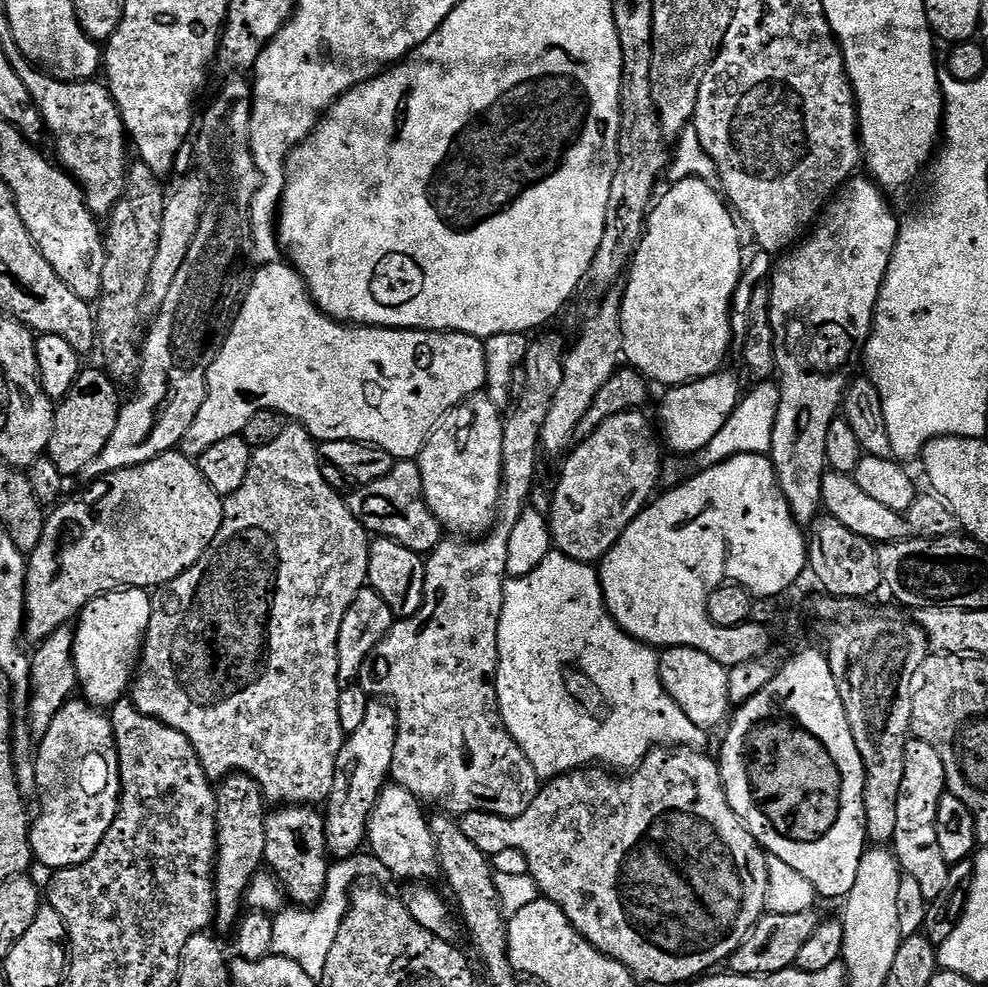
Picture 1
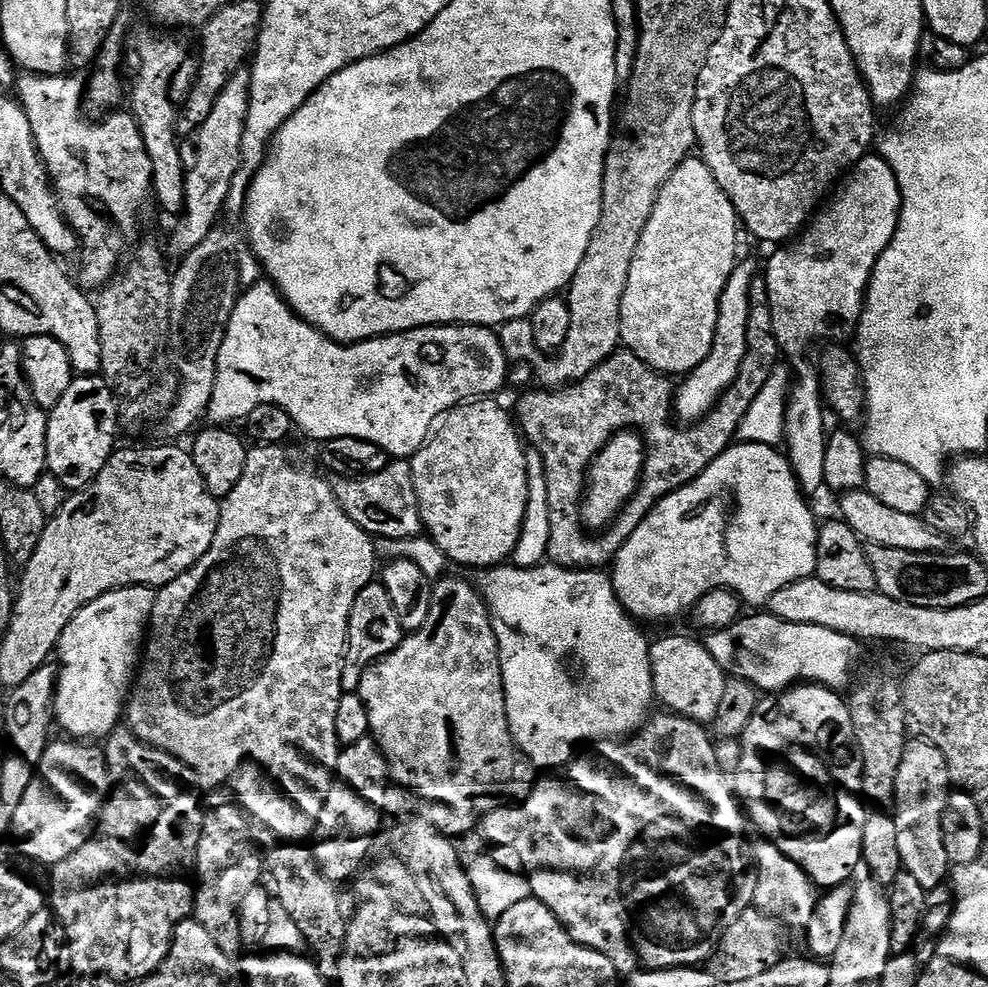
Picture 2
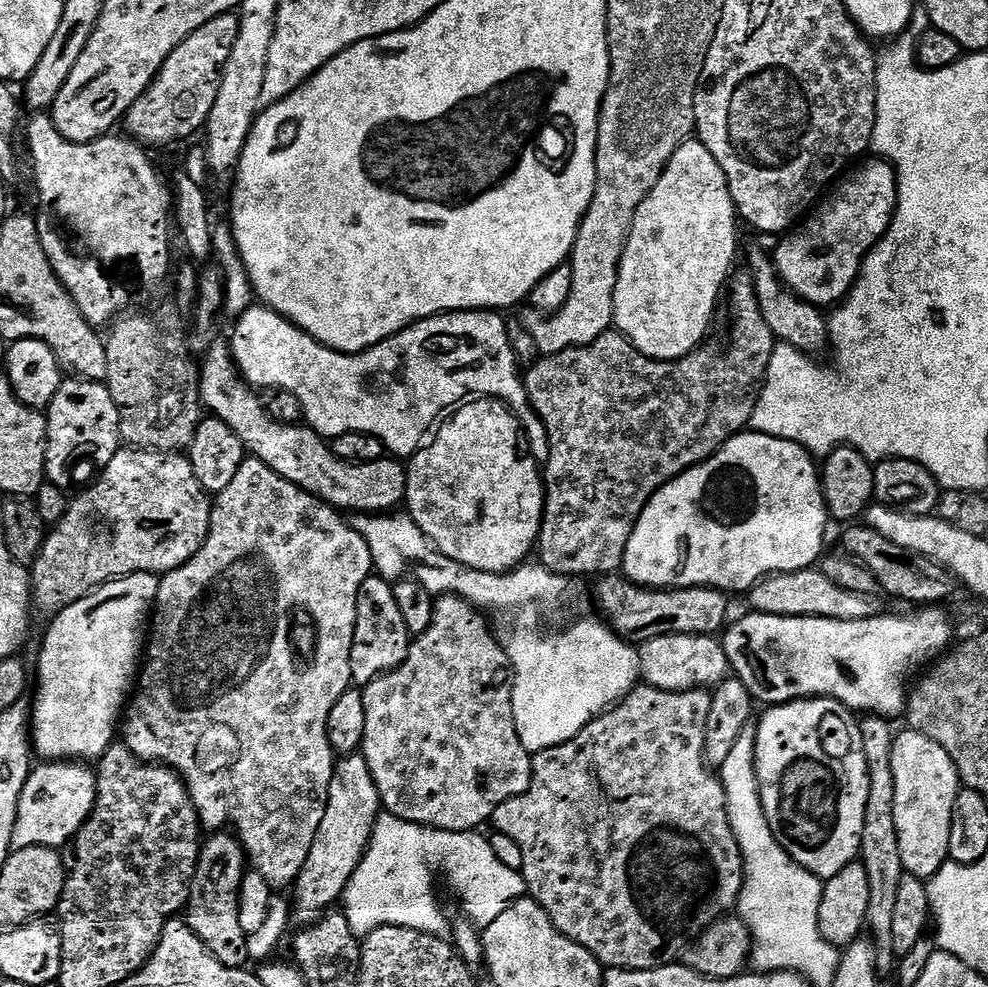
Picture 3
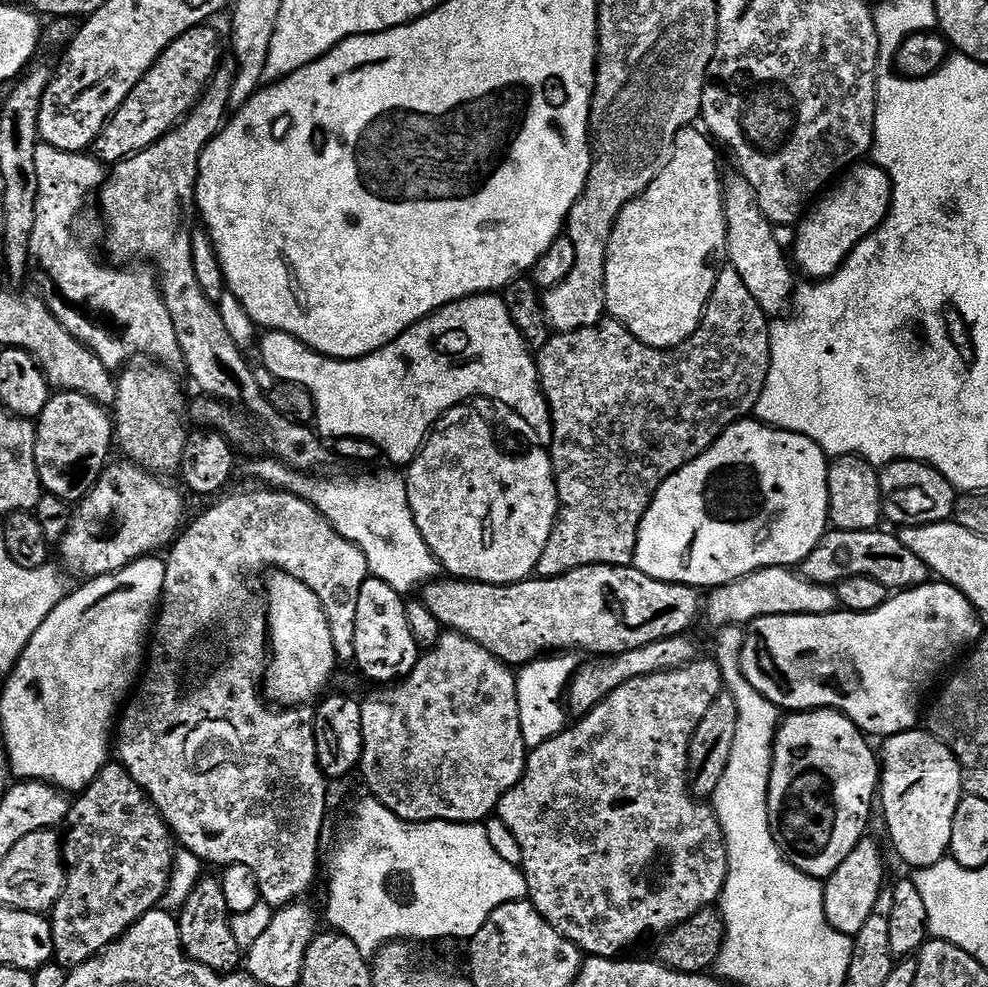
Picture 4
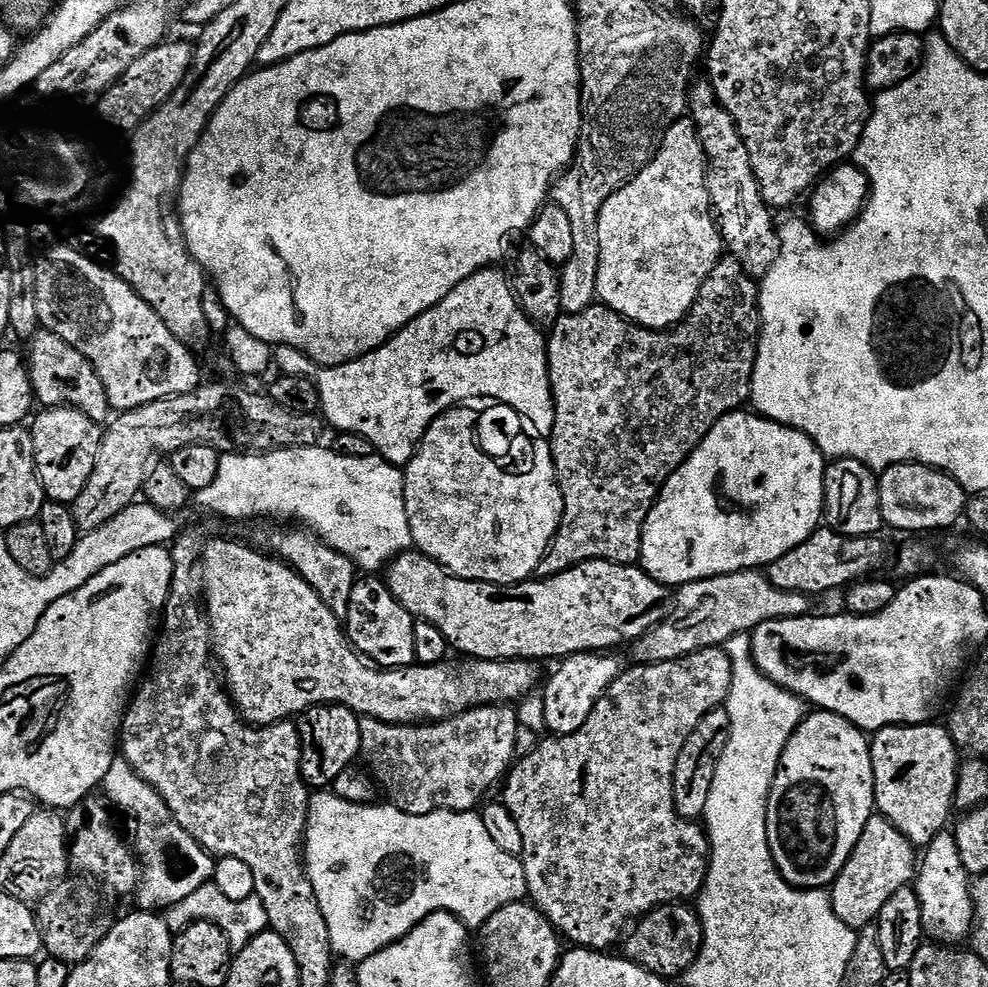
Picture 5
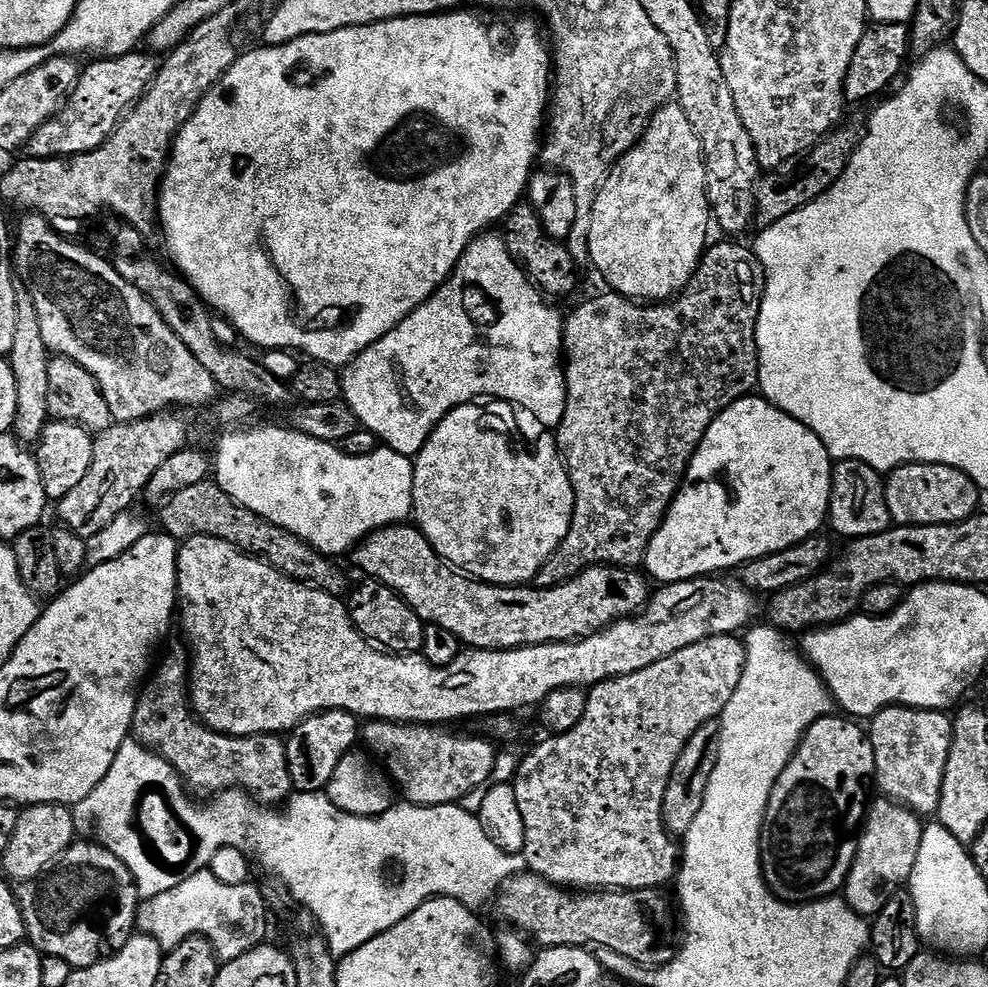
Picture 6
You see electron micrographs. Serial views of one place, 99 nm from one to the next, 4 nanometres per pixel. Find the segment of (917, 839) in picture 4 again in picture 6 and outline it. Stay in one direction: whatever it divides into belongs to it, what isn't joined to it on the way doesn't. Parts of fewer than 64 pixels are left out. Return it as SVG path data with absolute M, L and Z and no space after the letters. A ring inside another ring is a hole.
M883 708L871 717L870 739L874 750L876 774L874 784L887 799L903 806L920 818L939 813L940 795L946 762L952 745L954 720L944 712L927 712L921 708Z

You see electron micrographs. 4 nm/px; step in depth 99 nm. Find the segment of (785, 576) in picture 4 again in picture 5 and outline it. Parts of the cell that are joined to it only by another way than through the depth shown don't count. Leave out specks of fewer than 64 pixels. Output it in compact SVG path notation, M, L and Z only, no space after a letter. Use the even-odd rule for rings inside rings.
M760 570L731 572L705 580L695 580L679 585L677 594L670 604L668 617L654 626L641 640L631 645L636 655L636 664L661 664L680 660L691 652L703 648L719 648L727 645L730 638L743 632L751 633L762 622L789 620L795 616L809 615L809 597L801 592L783 592L768 581Z

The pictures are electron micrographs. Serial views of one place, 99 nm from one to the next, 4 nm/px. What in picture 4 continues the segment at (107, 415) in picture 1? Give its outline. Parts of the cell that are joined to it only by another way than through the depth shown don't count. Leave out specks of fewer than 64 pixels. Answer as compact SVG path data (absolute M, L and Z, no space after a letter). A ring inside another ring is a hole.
M61 392L49 395L46 410L35 421L36 465L40 487L49 496L57 496L69 502L79 502L91 492L101 472L109 463L108 451L114 448L114 420L106 413L105 405L96 404L77 392Z

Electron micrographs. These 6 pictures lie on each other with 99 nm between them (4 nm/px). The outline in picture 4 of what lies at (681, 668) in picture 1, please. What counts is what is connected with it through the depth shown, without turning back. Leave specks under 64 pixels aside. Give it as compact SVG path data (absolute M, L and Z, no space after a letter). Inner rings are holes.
M687 635L672 636L668 640L650 642L638 650L607 657L605 662L596 660L594 664L581 665L569 680L569 686L566 690L566 704L569 713L571 715L573 713L573 717L583 718L596 708L609 693L617 689L618 686L624 685L625 682L632 681L634 678L642 678L646 674L680 668L683 664L688 664L691 660L697 659L696 644L688 639Z

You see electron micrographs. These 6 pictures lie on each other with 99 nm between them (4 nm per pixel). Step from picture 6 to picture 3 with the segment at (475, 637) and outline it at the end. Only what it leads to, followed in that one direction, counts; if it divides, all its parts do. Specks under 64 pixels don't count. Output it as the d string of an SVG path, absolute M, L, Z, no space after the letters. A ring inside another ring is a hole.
M608 574L601 580L604 581L596 588L596 600L604 611L603 619L619 636L636 642L666 634L710 636L725 625L730 600L718 588L642 588L620 574Z

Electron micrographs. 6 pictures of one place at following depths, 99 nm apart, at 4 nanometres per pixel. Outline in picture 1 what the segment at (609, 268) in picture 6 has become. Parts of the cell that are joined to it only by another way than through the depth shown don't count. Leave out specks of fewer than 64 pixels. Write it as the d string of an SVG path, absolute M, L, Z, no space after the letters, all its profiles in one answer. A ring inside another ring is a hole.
M677 180L671 185L672 189L664 197L653 203L649 214L648 222L644 226L644 237L640 239L640 245L636 247L636 255L632 257L632 263L626 273L628 285L622 288L622 299L620 302L620 321L622 322L622 334L624 335L623 359L631 367L635 368L641 376L649 381L657 380L664 386L677 386L686 384L688 381L696 381L706 378L715 372L721 371L724 359L728 351L734 348L734 341L731 330L732 295L739 284L739 278L746 265L746 252L740 249L742 237L736 228L737 217L733 209L726 203L725 197L719 191L712 189L713 185L706 180Z

